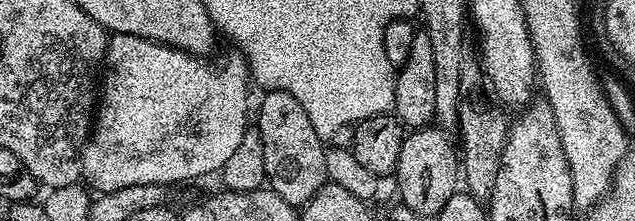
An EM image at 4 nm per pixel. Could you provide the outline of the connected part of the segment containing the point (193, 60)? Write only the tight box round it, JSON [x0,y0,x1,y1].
[81,33,249,194]

